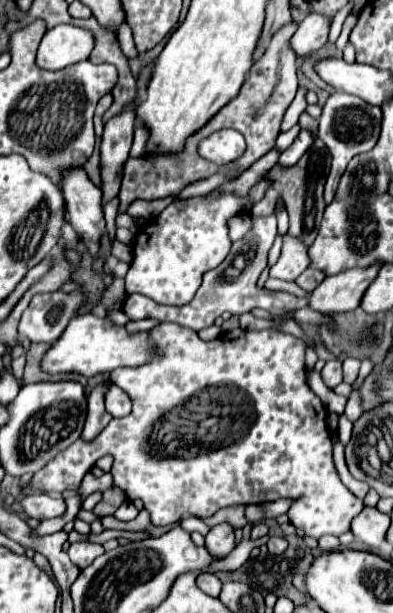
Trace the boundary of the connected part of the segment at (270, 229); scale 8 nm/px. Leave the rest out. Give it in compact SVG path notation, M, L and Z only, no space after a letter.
M275 215L271 217L253 217L253 229L251 233L247 233L247 237L243 237L243 241L235 241L231 253L227 255L227 259L207 271L203 275L203 283L197 289L193 301L189 301L183 307L167 307L167 305L159 305L155 301L151 301L149 297L143 297L139 293L127 295L125 303L123 303L123 311L131 321L139 321L139 319L157 319L157 321L173 321L181 327L193 329L193 331L201 331L203 327L211 327L215 323L217 317L221 317L221 313L229 311L229 313L247 313L253 307L261 307L273 315L283 315L289 309L301 309L307 305L307 299L299 299L291 293L285 291L265 291L265 289L257 289L255 283L261 275L261 271L267 265L267 253L273 245L273 239L277 235L277 219Z

